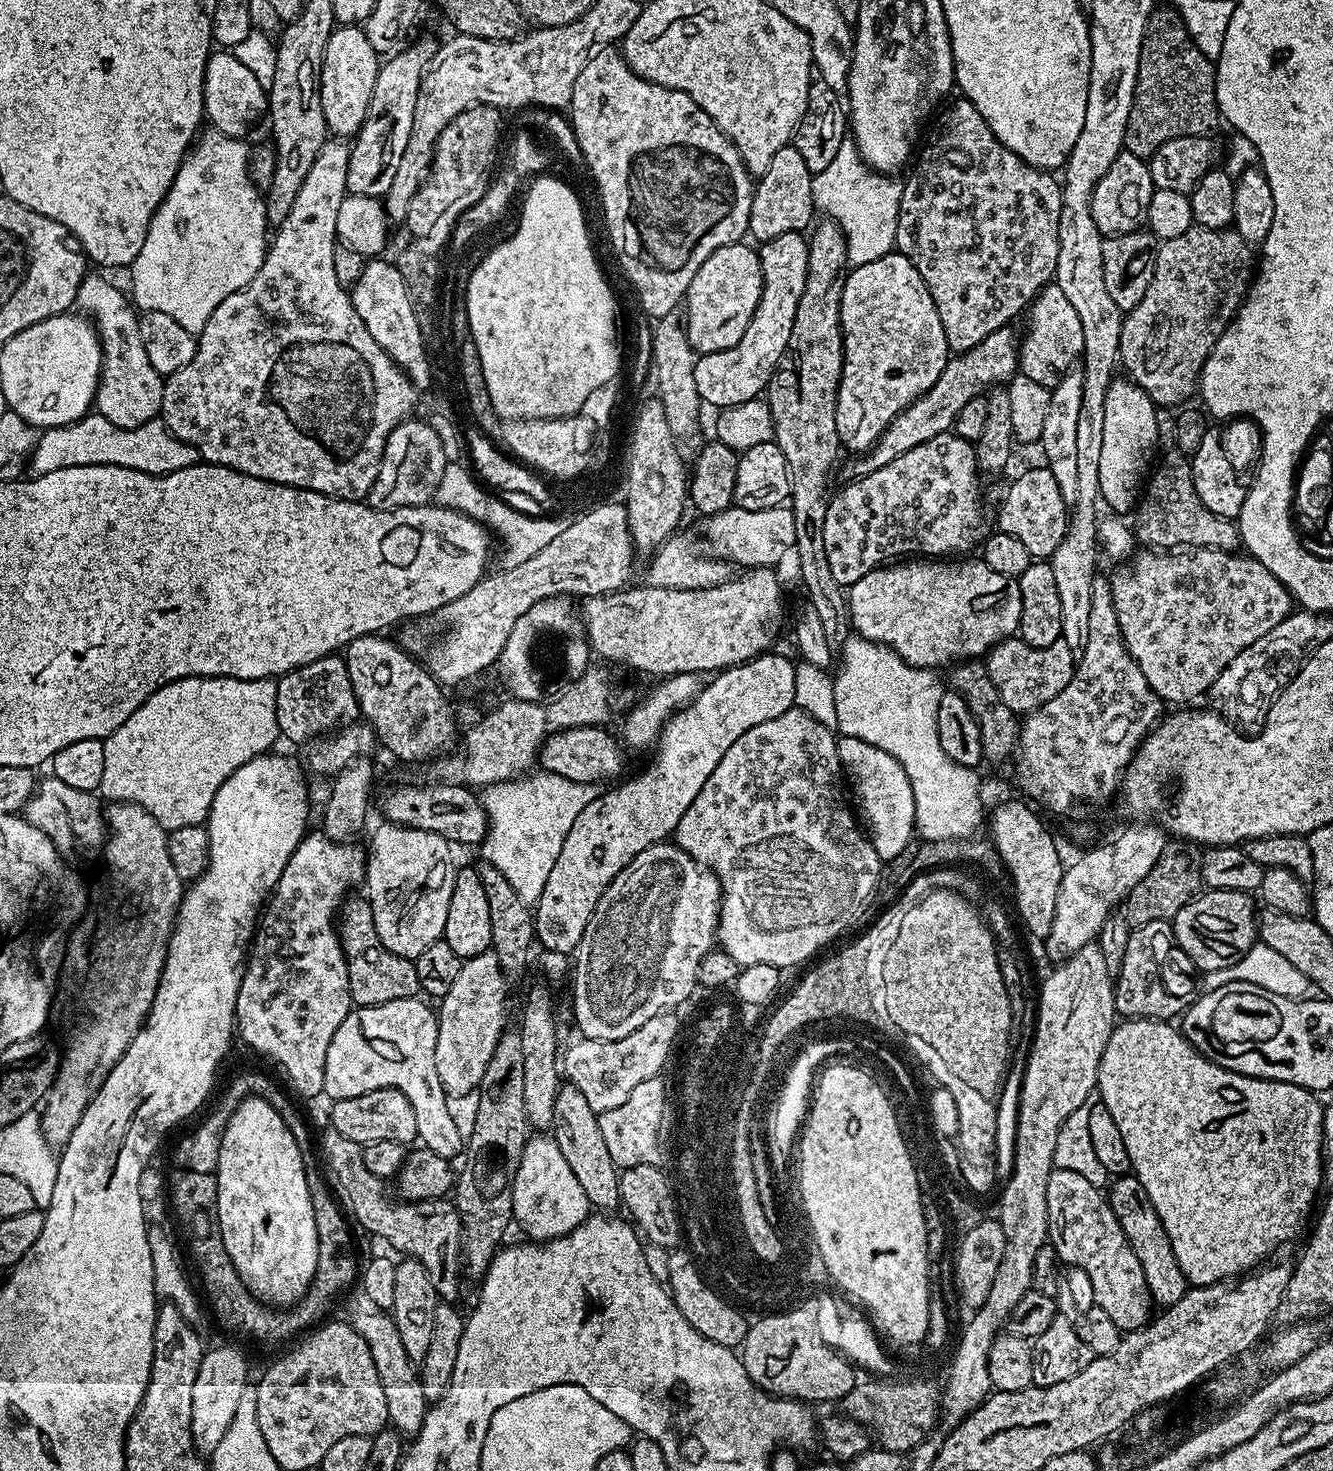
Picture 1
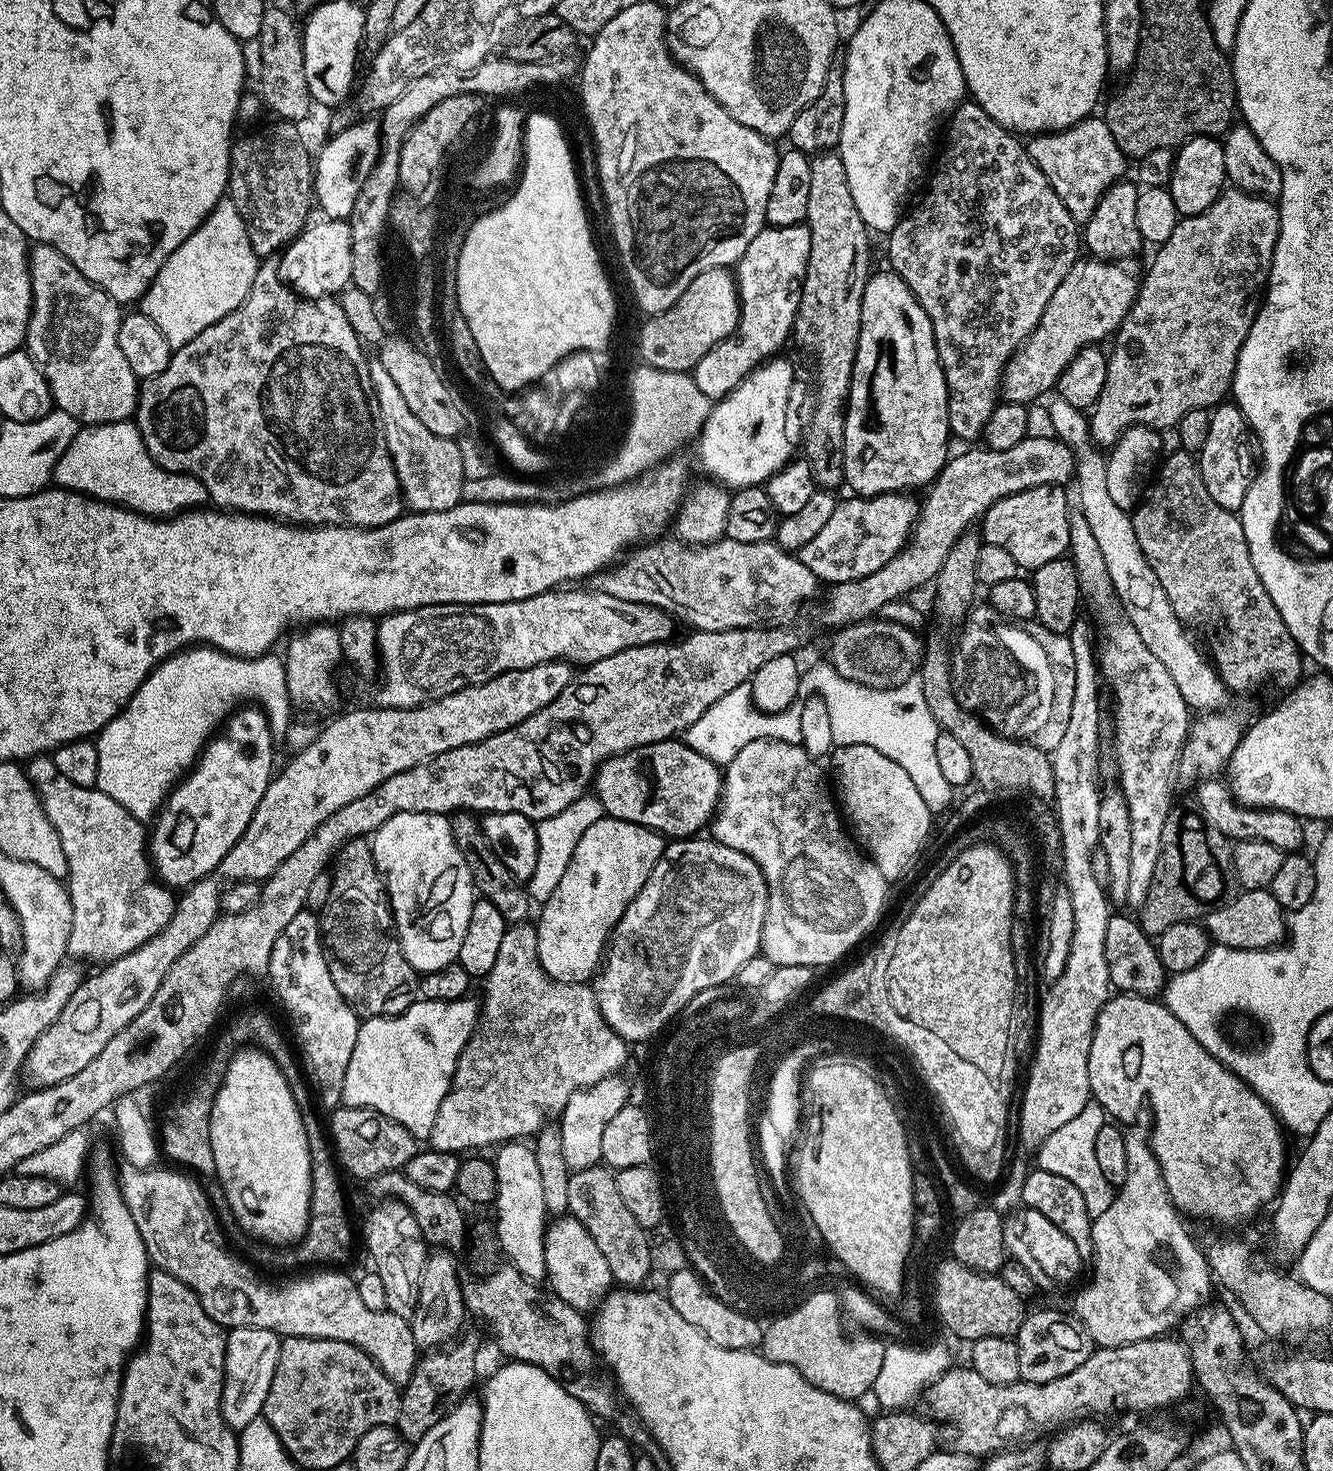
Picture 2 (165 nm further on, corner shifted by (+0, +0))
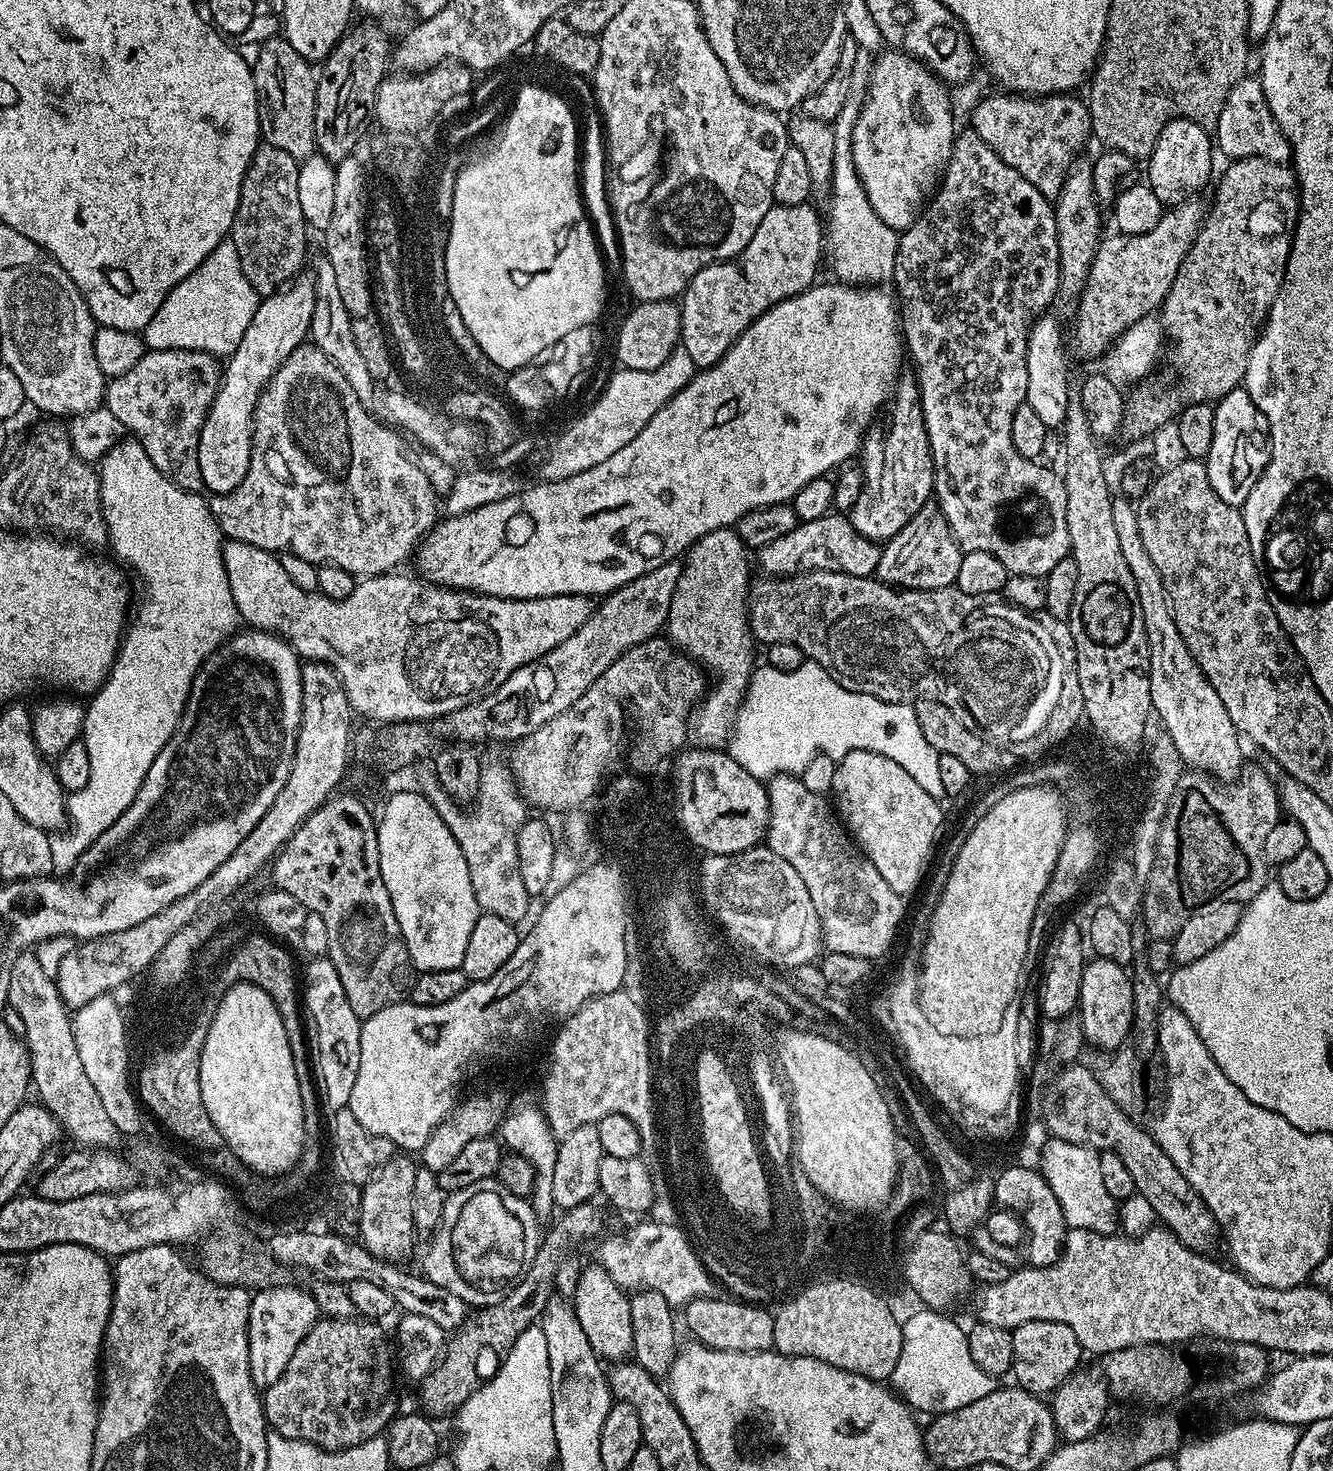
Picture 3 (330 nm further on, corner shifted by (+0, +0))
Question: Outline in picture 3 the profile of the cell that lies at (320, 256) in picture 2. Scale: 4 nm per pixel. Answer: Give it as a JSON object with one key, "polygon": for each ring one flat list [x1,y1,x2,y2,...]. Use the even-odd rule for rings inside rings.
{"polygon":[[301,278,293,279,291,282,284,285,278,292,273,292,271,296,265,296,256,305,256,313,254,318,250,318,250,326,246,326,246,334,242,334,242,342,238,342,238,346,232,351,231,356,227,357,226,363,223,365,222,375,218,381,218,387,216,390,216,397,214,402,210,406,210,410,206,414,204,419,204,425,200,428,200,441,196,447,196,465,200,467,200,482,205,489,209,488,209,493,223,494,226,492,233,492,236,487,242,482,242,478,246,478,246,470,250,466,252,461,252,415,256,409,256,404,260,401,260,396,267,388,270,378,274,378,276,371,282,366,282,362,286,362,286,358,290,358,290,354,294,354,294,350,300,347,309,339,309,332,311,330,311,318,314,316,315,306,315,283,311,279,300,280]]}

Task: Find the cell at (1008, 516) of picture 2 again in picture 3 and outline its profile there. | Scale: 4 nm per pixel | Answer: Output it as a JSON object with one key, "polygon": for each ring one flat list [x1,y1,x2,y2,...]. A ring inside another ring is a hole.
{"polygon":[[971,130,961,131,957,135,956,140,952,144,952,156,948,159,948,169,944,171,943,177,938,185,939,191,933,195,928,201,923,212,906,231,899,233,899,244,897,246,897,260,894,262,893,274,891,283,896,284,894,287,895,295,898,297,898,307,902,317,902,336,906,341,907,351,910,353,910,360,916,364,920,364,920,372,918,371,918,383,920,386,920,409,922,410,922,418,926,426,926,434,930,442,930,454,932,455,932,471,934,473,934,500,940,509,940,513,946,518,946,522,950,526,952,536,956,539,956,543,960,545,964,552,973,552,974,550,986,550,986,554,994,554,994,558,998,558,998,562,1002,562,1002,566,1006,566,1006,570,1013,576,1039,576,1041,578,1047,576,1050,570,1054,570,1054,566,1058,566,1058,562,1062,562,1062,558,1070,555,1070,534,1066,526,1066,490,1064,489,1063,479,1059,475,1056,476,1048,468,1043,468,1043,463,1035,460,1027,460,1022,458,1022,454,1018,454,1018,450,1014,450,1014,438,1010,438,1010,418,1014,418,1014,410,1018,410,1018,406,1022,406,1026,402,1026,352,1029,327,1034,318,1038,317,1045,310,1048,310,1051,304,1056,300,1056,291,1060,285,1060,255,1058,254,1058,234,1056,233,1056,210,1053,201,1049,197,1043,196,1034,185,1026,182,1026,178,1022,178,1022,174,1018,174,1018,170,1014,170,1014,166,1006,166,1006,162,1002,162,998,158,998,154,994,154,994,150,990,150,990,146,986,146,986,142,982,142,982,138,978,138,978,134]]}

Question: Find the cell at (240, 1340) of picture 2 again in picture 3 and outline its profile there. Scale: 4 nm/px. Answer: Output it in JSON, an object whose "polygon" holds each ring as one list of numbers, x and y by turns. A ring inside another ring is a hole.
{"polygon":[[269,1286,259,1289,250,1302,248,1319,248,1345,250,1346,250,1378,258,1390,267,1390,282,1378,282,1370,294,1358,298,1342,310,1334,310,1330,321,1315,319,1306,311,1291,300,1288,276,1288]]}

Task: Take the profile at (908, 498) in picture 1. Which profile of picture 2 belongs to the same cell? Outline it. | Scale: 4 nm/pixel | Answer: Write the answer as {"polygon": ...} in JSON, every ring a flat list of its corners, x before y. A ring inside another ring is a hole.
{"polygon":[[891,492,881,496,857,496,852,500,841,499,834,514,826,521,826,526,815,538,810,538,798,553,802,566,816,576,817,581,831,586,842,582,854,582,874,574,890,558,902,551,911,536,916,518,920,514,920,504,915,495,908,492]]}

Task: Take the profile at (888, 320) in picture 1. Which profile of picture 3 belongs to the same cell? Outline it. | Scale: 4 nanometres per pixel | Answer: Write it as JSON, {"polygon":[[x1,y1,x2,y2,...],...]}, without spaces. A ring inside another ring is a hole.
{"polygon":[[901,375,897,379,887,412,888,425,881,430,880,436,876,430,869,431,860,445,858,464,864,474,864,485,858,502,854,502,850,510,854,530,877,542,894,538,894,534,898,534,898,530,902,530,902,526,906,526,906,522,910,522,910,518,914,518,914,514,918,514,918,510,922,510,934,496,930,442,922,418,920,386,915,375]]}

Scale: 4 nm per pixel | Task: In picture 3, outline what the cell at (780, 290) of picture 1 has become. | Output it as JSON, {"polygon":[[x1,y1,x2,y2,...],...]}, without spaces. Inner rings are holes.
{"polygon":[[773,203,766,218,758,222,754,238,746,242,746,246,737,256,698,270,698,274,694,274,692,281,684,287,678,300,682,318,680,344,686,350,686,354,690,354,690,358,696,360,697,369,703,370,719,362,726,350,730,350,733,342,762,314,766,314,766,310,813,287,817,279,816,271,820,268,820,247,825,247,826,236,822,231,822,216,820,220,819,214,812,207,811,203,798,206]]}

